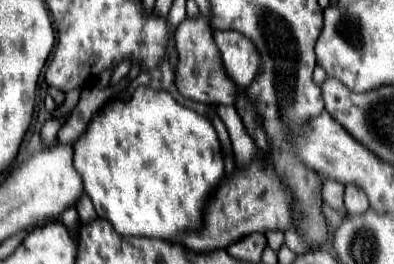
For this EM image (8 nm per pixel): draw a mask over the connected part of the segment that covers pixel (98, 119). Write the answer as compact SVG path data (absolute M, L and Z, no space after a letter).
M136 88L128 102L108 102L98 112L86 132L74 142L74 166L84 180L84 190L92 198L100 218L110 220L122 236L148 236L174 240L204 226L206 200L224 180L224 156L212 122L198 112L180 106L170 92Z

